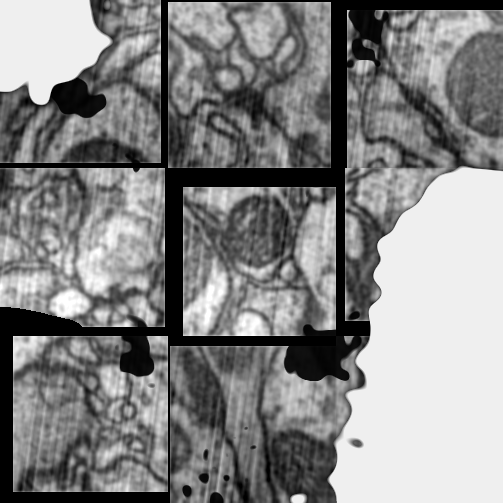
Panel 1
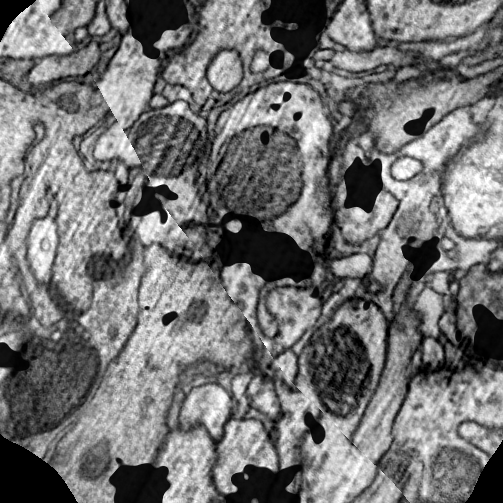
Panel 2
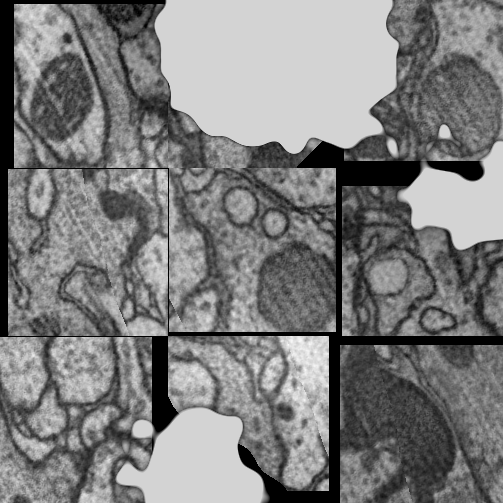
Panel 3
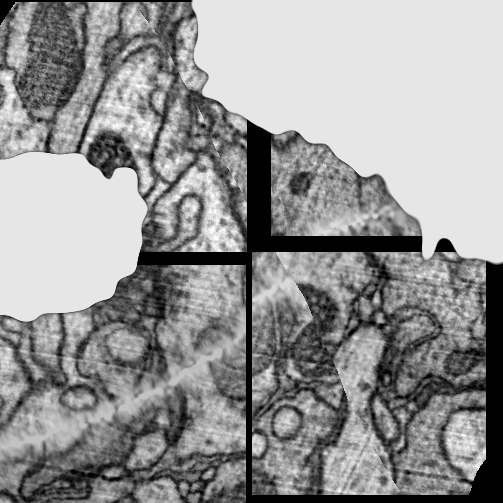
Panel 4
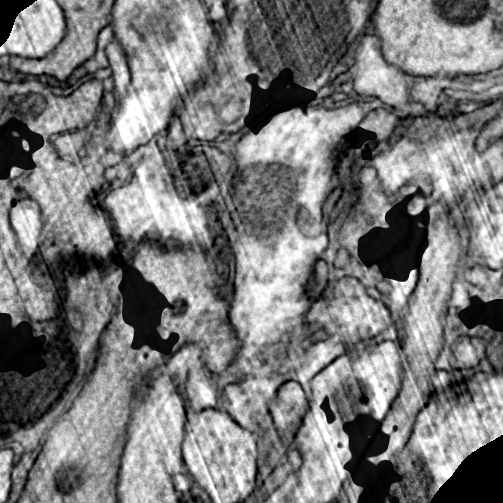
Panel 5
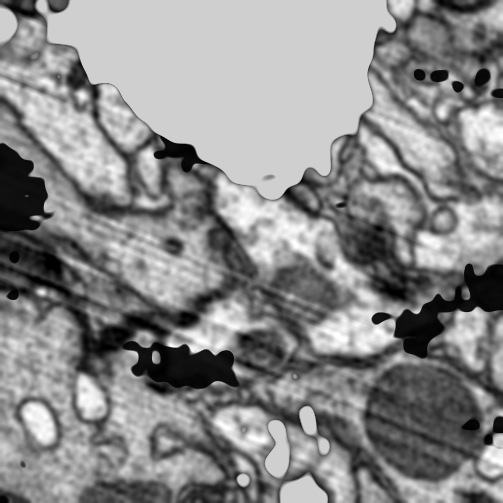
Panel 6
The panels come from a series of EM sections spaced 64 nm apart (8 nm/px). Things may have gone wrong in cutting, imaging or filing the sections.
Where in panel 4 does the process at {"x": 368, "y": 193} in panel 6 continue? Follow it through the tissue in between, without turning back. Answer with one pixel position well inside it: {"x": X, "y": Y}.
{"x": 120, "y": 380}

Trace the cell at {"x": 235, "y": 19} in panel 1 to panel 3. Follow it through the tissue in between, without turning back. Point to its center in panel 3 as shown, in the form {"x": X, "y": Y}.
{"x": 48, "y": 419}

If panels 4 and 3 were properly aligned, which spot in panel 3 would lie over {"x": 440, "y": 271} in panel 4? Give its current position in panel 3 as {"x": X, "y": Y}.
{"x": 54, "y": 233}

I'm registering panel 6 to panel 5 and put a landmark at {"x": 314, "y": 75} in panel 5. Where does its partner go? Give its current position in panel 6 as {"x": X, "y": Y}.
{"x": 410, "y": 370}

